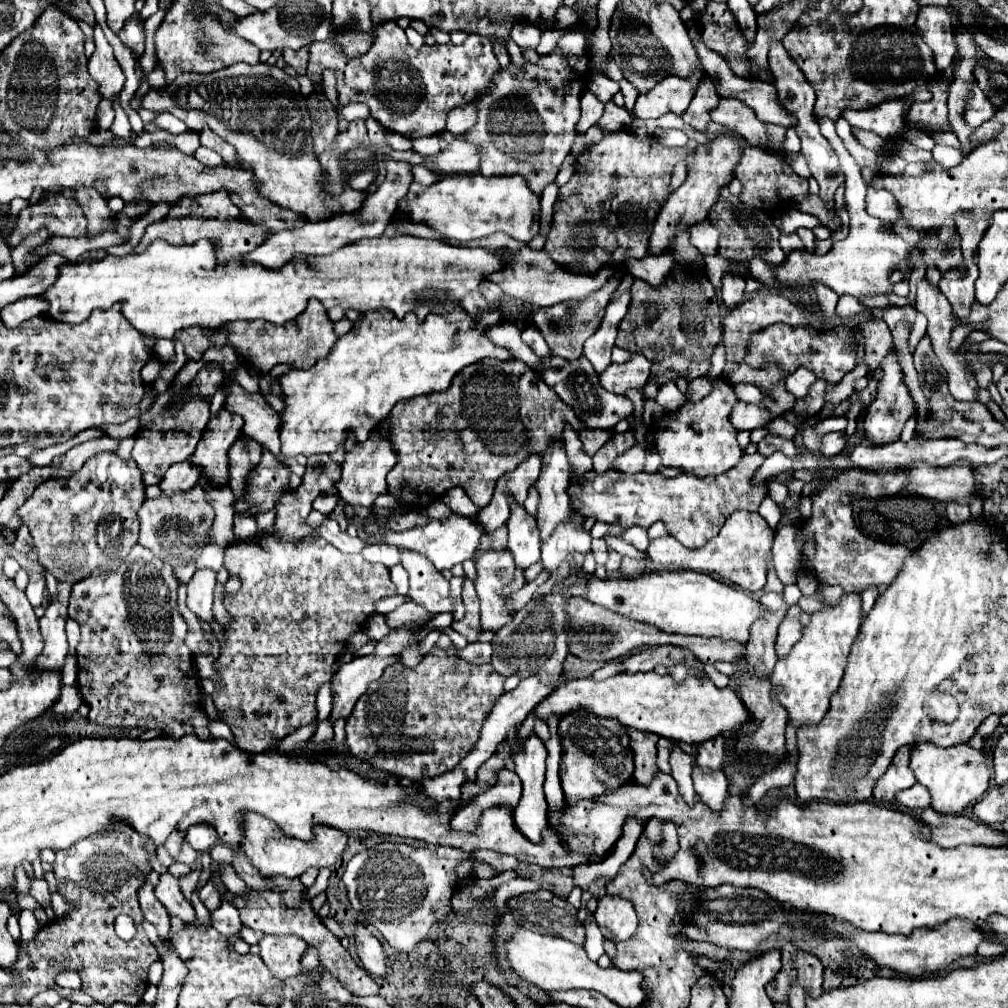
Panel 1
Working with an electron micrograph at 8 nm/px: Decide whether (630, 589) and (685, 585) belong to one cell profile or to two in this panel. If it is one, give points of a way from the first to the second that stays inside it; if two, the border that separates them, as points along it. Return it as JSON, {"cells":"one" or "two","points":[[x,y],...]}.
{"cells":"one","points":[[682,589]]}

